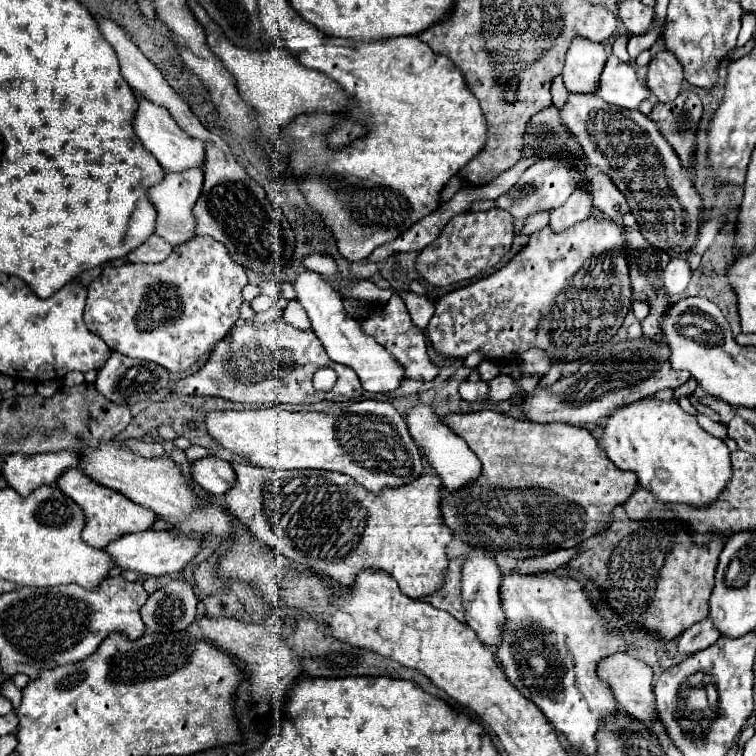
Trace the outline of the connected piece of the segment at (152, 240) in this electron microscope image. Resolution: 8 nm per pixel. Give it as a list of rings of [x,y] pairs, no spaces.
[[[150,235],[136,251],[132,251],[128,255],[128,261],[132,261],[132,263],[136,263],[136,261],[140,261],[140,263],[160,263],[172,251],[174,251],[174,247],[170,243],[166,243],[162,237]]]

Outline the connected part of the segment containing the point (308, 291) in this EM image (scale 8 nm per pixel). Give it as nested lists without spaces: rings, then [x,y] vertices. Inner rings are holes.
[[[310,269],[298,273],[298,277],[294,281],[294,291],[296,291],[298,303],[308,313],[308,319],[312,323],[312,331],[322,341],[322,345],[324,345],[324,349],[326,349],[326,353],[328,353],[328,357],[332,361],[352,367],[356,371],[356,375],[360,377],[364,391],[378,393],[378,391],[394,391],[394,389],[398,389],[400,381],[404,379],[402,367],[398,365],[398,361],[392,359],[382,349],[382,345],[378,345],[372,337],[362,333],[356,319],[350,321],[350,317],[348,317],[348,313],[344,309],[342,295],[336,293],[332,289],[332,285],[328,281],[324,281],[324,277],[320,273],[310,271]]]

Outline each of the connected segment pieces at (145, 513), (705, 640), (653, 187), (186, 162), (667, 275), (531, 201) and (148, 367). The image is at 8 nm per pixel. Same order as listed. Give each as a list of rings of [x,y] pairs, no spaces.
[[[78,467],[66,469],[62,473],[62,477],[56,481],[56,485],[64,491],[64,495],[68,495],[72,501],[76,501],[76,505],[80,505],[80,509],[86,517],[86,525],[82,529],[82,539],[96,549],[104,549],[110,541],[114,541],[122,535],[136,533],[136,531],[146,531],[146,529],[150,529],[150,525],[156,519],[156,515],[150,509],[144,509],[144,507],[128,501],[124,495],[94,483]]]
[[[710,619],[700,621],[700,623],[692,625],[692,629],[686,629],[682,633],[682,637],[678,639],[678,653],[680,655],[694,655],[694,653],[714,645],[718,637],[720,637],[720,633],[716,633],[716,627],[712,625]]]
[[[570,93],[560,109],[560,119],[578,137],[588,163],[608,175],[624,193],[642,235],[658,249],[684,255],[696,243],[702,201],[656,123],[640,111],[608,105],[590,93]]]
[[[138,97],[138,109],[134,113],[134,121],[132,121],[134,133],[138,135],[138,139],[142,141],[142,145],[156,157],[156,161],[164,167],[164,171],[182,171],[188,167],[200,167],[200,161],[204,159],[204,143],[200,139],[188,137],[178,125],[176,121],[170,117],[168,109]]]
[[[674,257],[668,267],[664,269],[664,289],[670,297],[678,297],[682,295],[682,291],[686,289],[688,281],[690,281],[690,267],[686,259]]]
[[[544,159],[536,161],[530,169],[526,169],[520,177],[520,181],[504,195],[496,199],[496,207],[508,211],[512,217],[530,217],[540,211],[552,211],[560,207],[576,189],[580,175],[572,169],[574,163],[560,163],[554,159]]]
[[[112,353],[110,359],[106,361],[106,365],[98,371],[98,377],[96,377],[96,391],[100,395],[104,395],[108,401],[116,403],[116,405],[122,405],[124,403],[124,393],[126,393],[126,405],[134,405],[138,401],[144,401],[144,399],[150,399],[152,395],[164,391],[168,387],[168,381],[170,381],[170,373],[156,365],[156,363],[150,363],[150,361],[142,361],[142,359],[128,359],[126,355],[122,353]]]

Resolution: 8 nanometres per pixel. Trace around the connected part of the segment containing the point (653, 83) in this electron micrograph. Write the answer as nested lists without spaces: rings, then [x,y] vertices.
[[[664,51],[662,55],[654,57],[648,65],[648,89],[658,97],[658,101],[668,103],[678,97],[682,81],[684,81],[684,69],[674,53]]]

